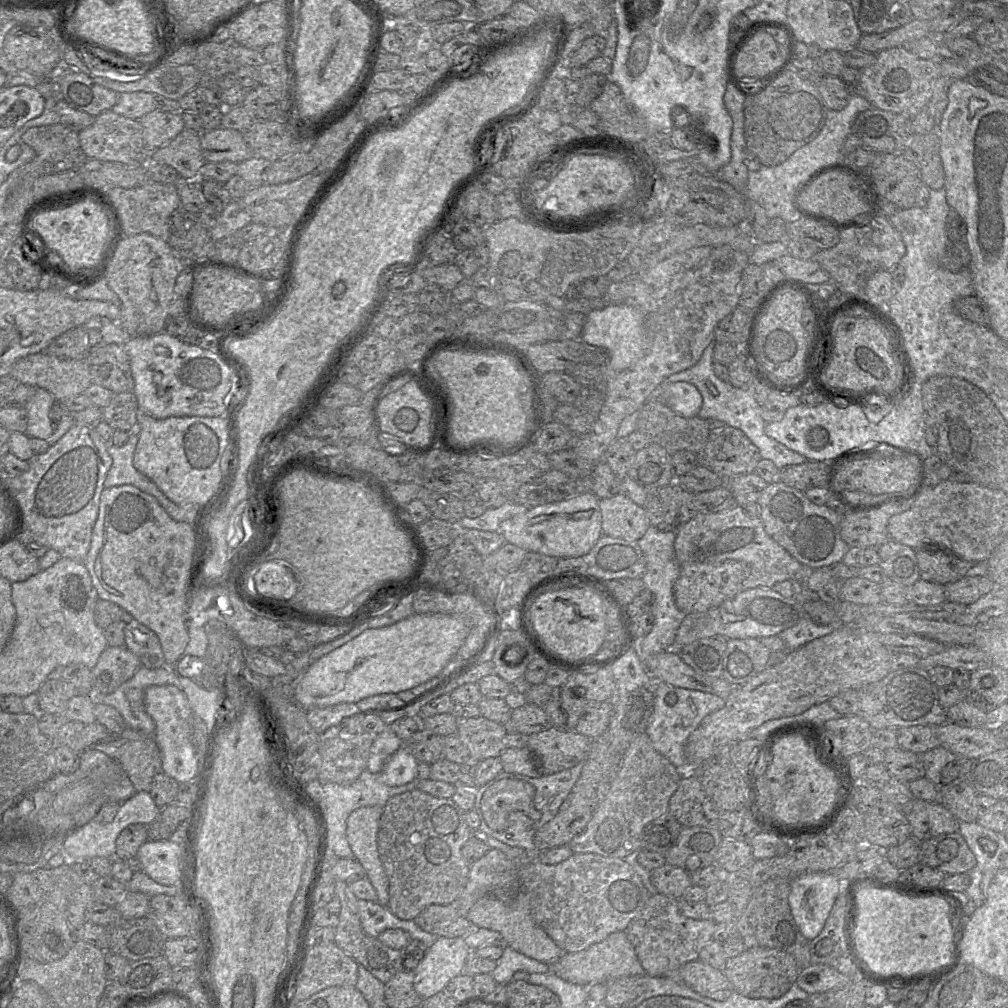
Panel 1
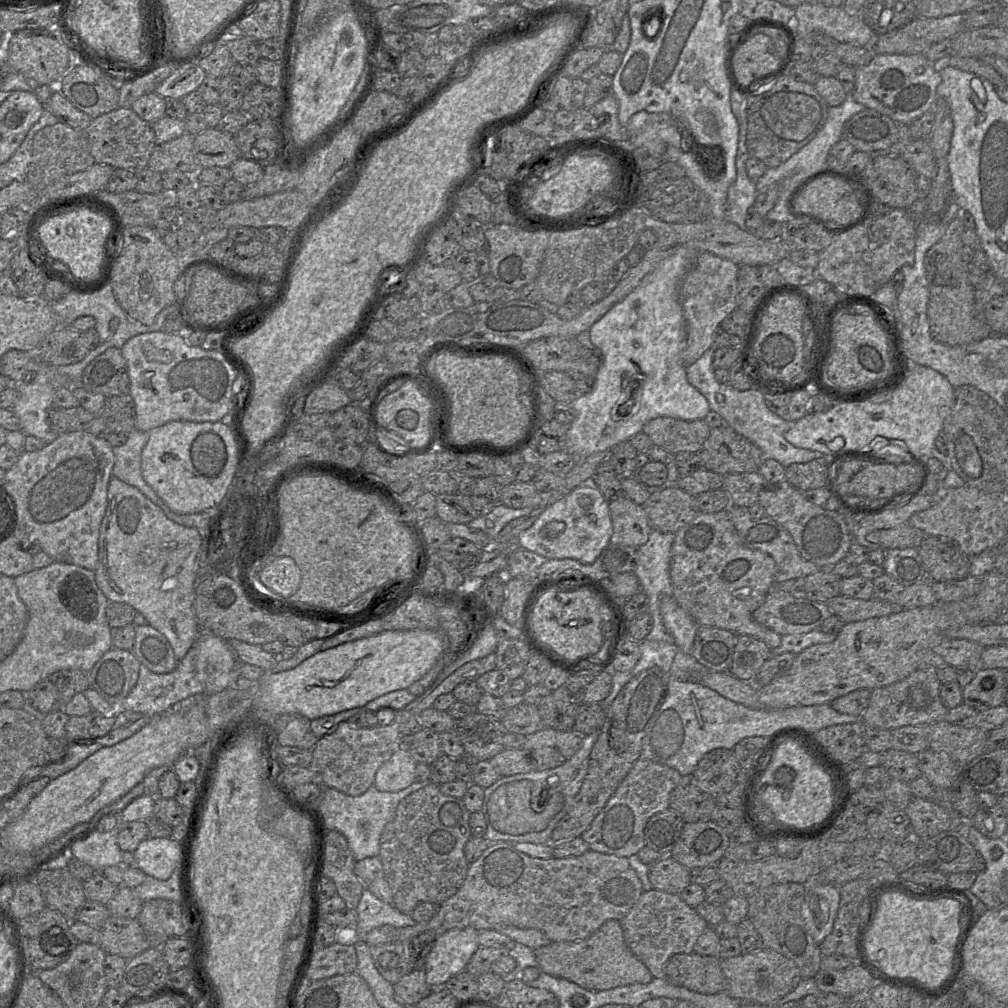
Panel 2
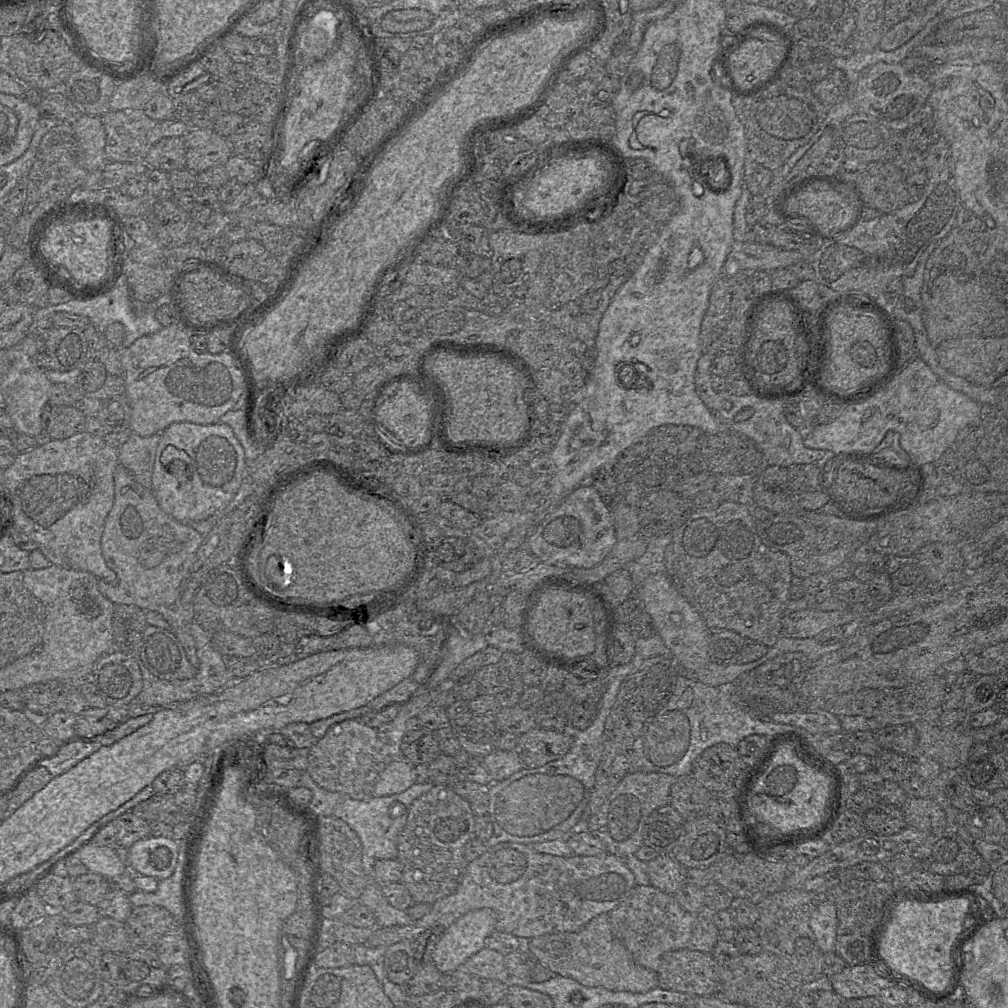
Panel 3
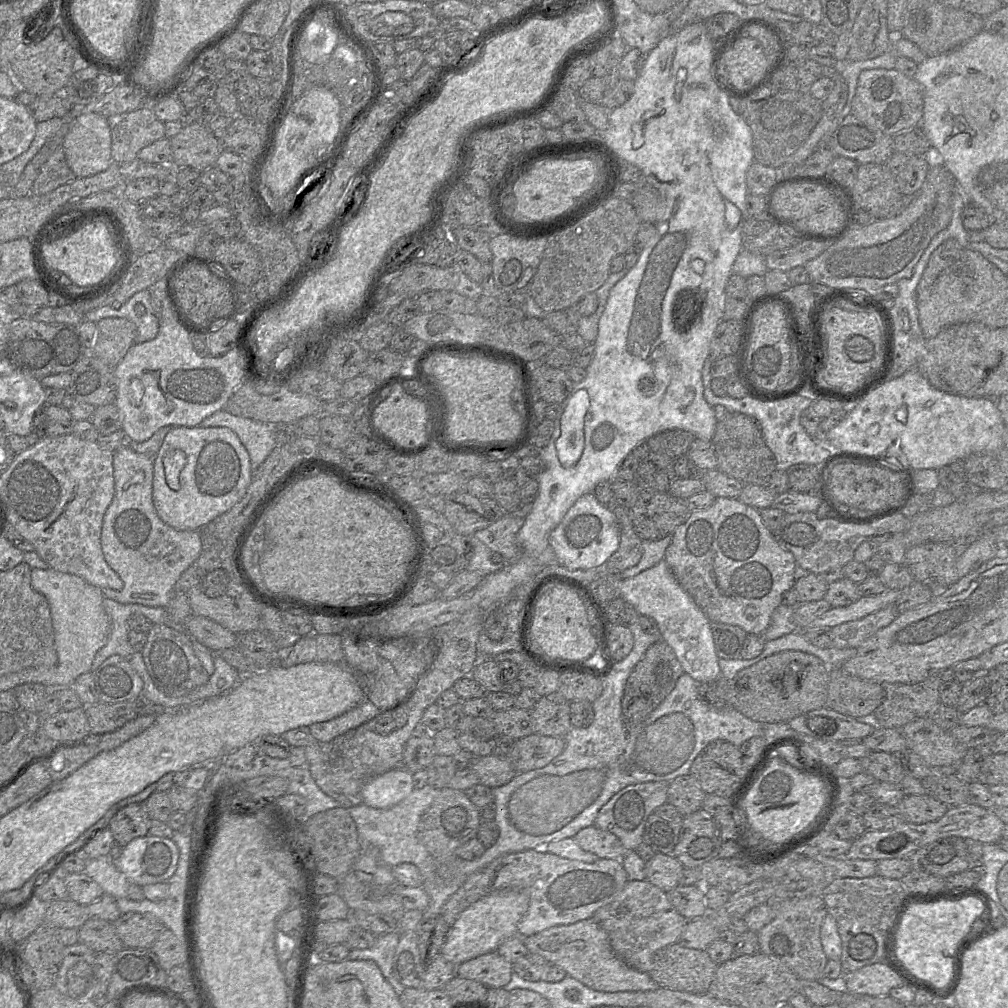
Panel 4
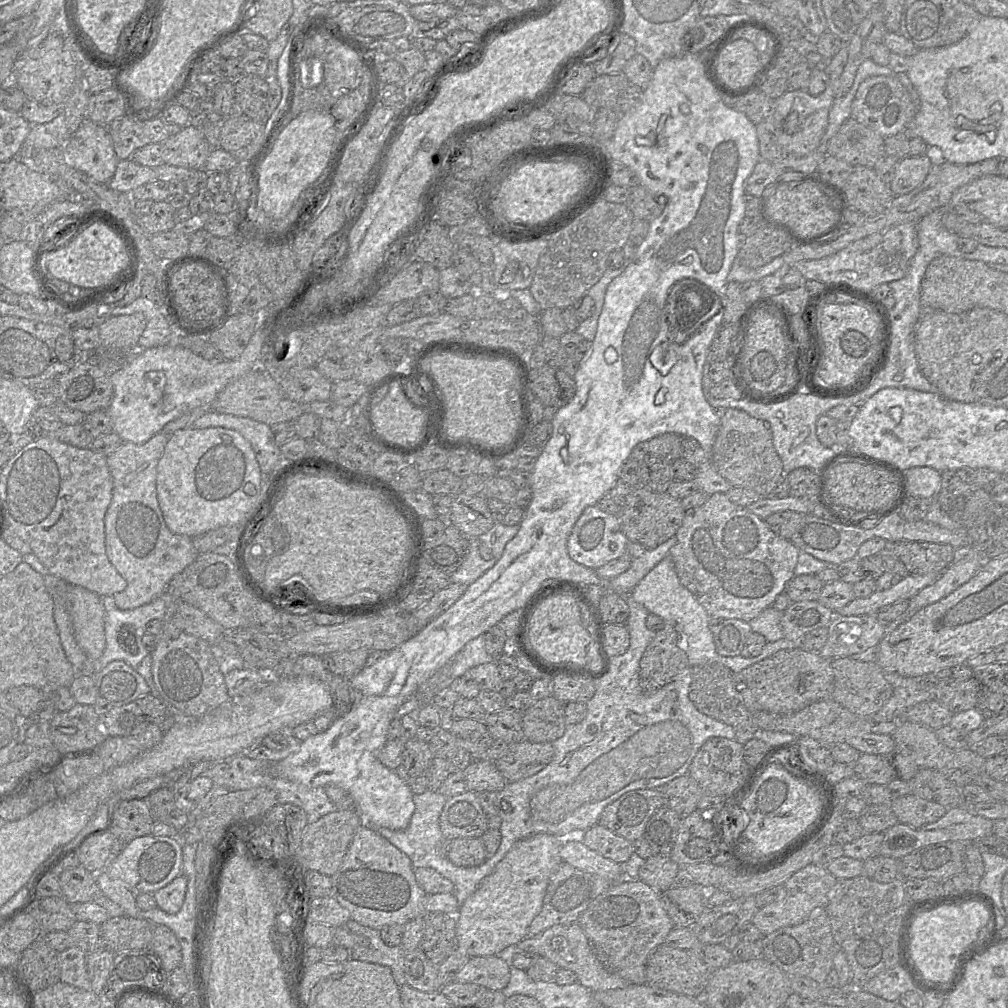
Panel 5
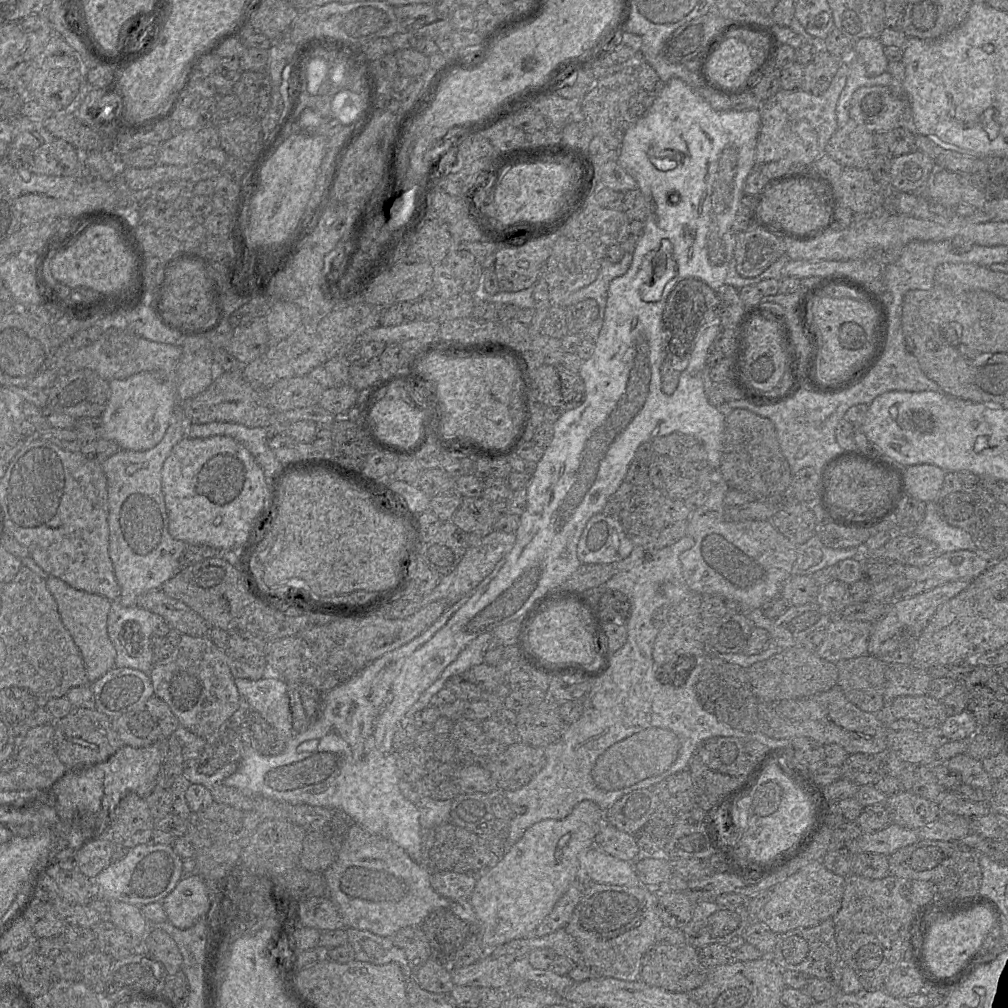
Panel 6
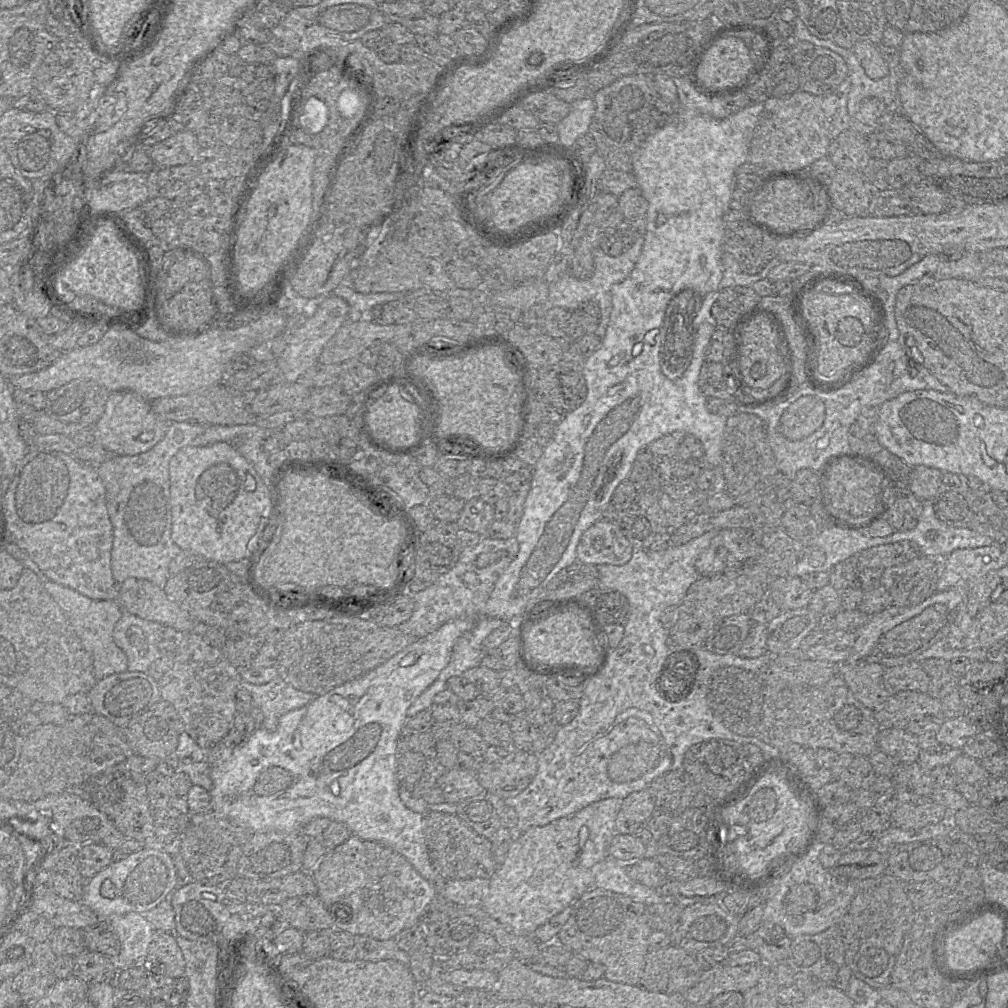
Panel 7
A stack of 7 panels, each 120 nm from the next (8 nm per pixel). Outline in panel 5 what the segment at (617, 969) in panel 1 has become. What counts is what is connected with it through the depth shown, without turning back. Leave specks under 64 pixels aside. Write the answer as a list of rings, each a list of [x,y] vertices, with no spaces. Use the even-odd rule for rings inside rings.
[[[579,923],[554,925],[536,936],[521,940],[518,950],[535,953],[555,963],[559,968],[573,971],[578,982],[593,992],[625,988],[631,983],[609,971],[595,954],[592,945]]]

